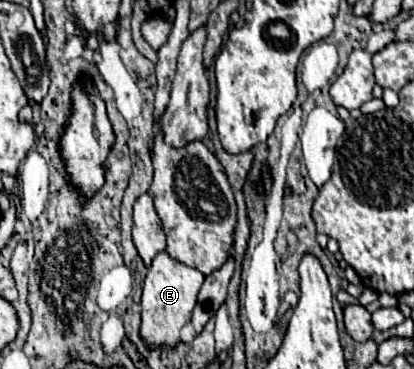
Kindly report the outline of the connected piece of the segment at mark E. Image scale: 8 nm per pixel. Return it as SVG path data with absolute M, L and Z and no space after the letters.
M166 251L158 253L152 261L144 287L142 287L142 301L140 301L140 337L148 349L156 347L176 347L180 343L180 329L190 323L192 309L196 305L198 291L202 287L204 275L198 269L182 265L168 257Z

